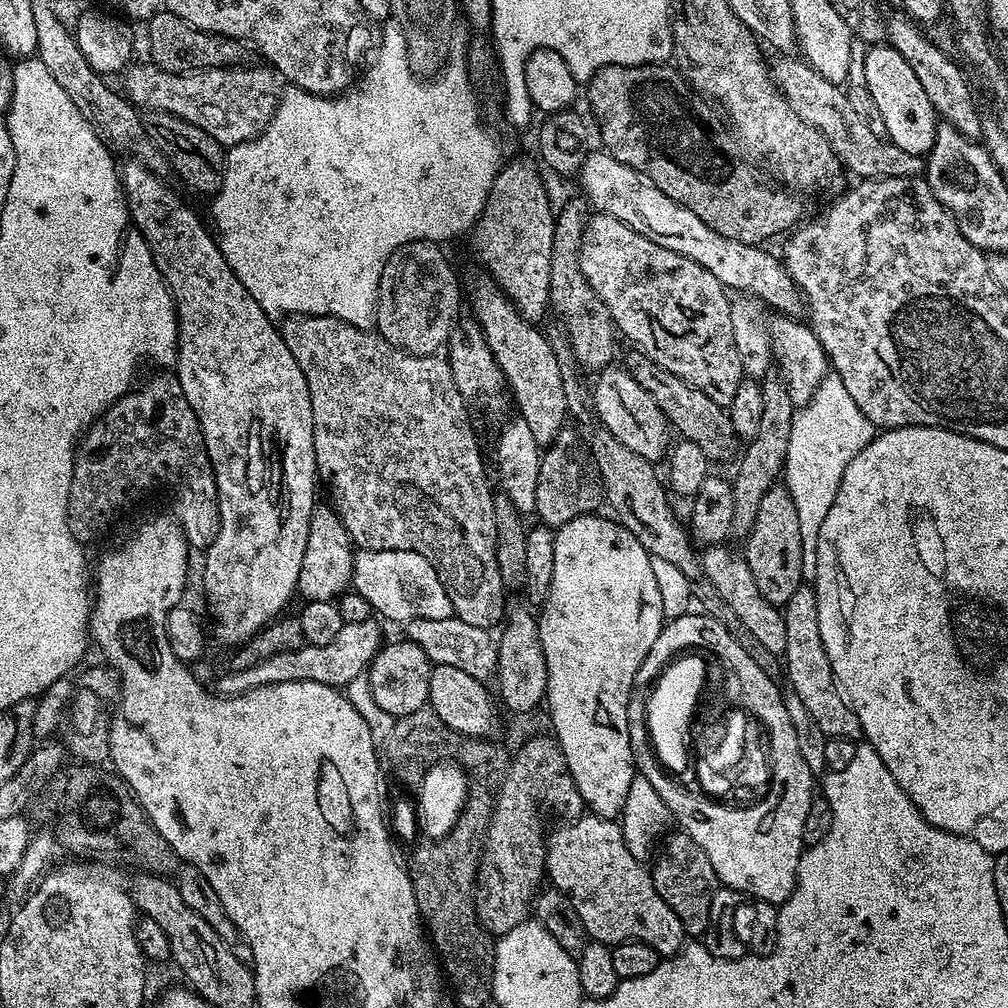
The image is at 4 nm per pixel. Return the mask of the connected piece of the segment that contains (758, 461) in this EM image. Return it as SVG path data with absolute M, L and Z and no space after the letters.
M776 374L763 377L762 387L764 398L762 402L762 418L755 436L747 441L742 455L739 457L740 469L734 475L732 493L734 494L734 522L732 531L736 534L747 534L754 526L754 518L758 518L758 506L762 506L762 498L766 490L781 479L784 471L784 460L790 450L790 426L796 417L797 405L793 404L788 385Z

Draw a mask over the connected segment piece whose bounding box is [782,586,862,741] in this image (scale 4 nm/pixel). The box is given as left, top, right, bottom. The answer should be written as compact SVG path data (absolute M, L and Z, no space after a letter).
M801 586L790 594L790 602L783 605L786 622L786 650L782 654L783 671L787 683L802 698L802 706L818 722L822 734L829 738L846 738L859 741L862 733L858 714L848 701L836 682L836 675L830 666L830 658L826 654L826 646L822 646L822 630L818 630L818 598L815 587Z

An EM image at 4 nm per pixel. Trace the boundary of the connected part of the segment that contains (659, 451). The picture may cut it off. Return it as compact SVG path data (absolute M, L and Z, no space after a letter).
M608 366L601 369L598 375L592 396L599 423L632 452L640 454L653 464L663 461L672 444L672 428L657 400L648 390L643 390L623 367Z

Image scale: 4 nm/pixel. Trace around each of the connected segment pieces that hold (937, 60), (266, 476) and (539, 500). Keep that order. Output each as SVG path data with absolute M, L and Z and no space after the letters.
M896 10L891 17L887 17L888 25L887 43L894 49L898 50L898 54L902 54L902 58L906 58L906 62L910 65L910 70L914 70L914 75L918 78L918 82L922 82L922 90L926 90L930 102L934 106L937 117L943 120L943 123L954 126L954 130L958 130L960 134L971 140L979 141L983 137L982 115L981 109L976 109L976 100L972 97L972 88L968 85L968 80L964 77L965 69L955 64L930 37L924 36L924 31L914 20L910 19L903 11Z
M129 159L124 163L128 164L123 165L121 163L118 171L120 185L124 187L124 201L128 203L128 213L132 219L132 225L140 231L142 238L148 243L148 249L154 258L154 266L158 266L176 305L176 325L180 338L176 349L174 376L180 381L186 402L196 411L196 417L204 435L204 445L216 475L216 501L220 507L220 529L212 545L203 553L204 592L208 595L208 604L212 607L213 618L216 619L217 638L224 644L239 646L245 644L254 634L262 631L267 624L272 623L287 609L284 607L287 606L288 599L295 594L296 584L298 588L302 580L304 552L308 549L308 527L310 526L310 518L314 514L314 505L317 503L317 501L315 502L316 484L318 485L310 390L306 386L306 378L302 374L298 362L294 362L294 354L290 354L290 350L286 346L281 329L277 325L276 328L272 325L275 324L273 317L264 313L264 308L258 302L254 302L254 298L248 293L246 286L233 274L232 267L228 265L226 258L220 253L217 237L209 231L206 224L206 229L204 229L204 224L196 217L195 210L190 205L184 204L183 198L174 189L167 188L161 177L146 170L146 166L142 166L137 160Z
M565 426L555 438L552 445L549 445L545 452L541 455L538 482L536 488L536 508L535 515L548 526L552 527L552 530L558 530L562 525L568 524L574 518L583 515L589 515L595 512L595 510L605 501L604 484L599 475L588 473L588 452L575 432L572 426Z

